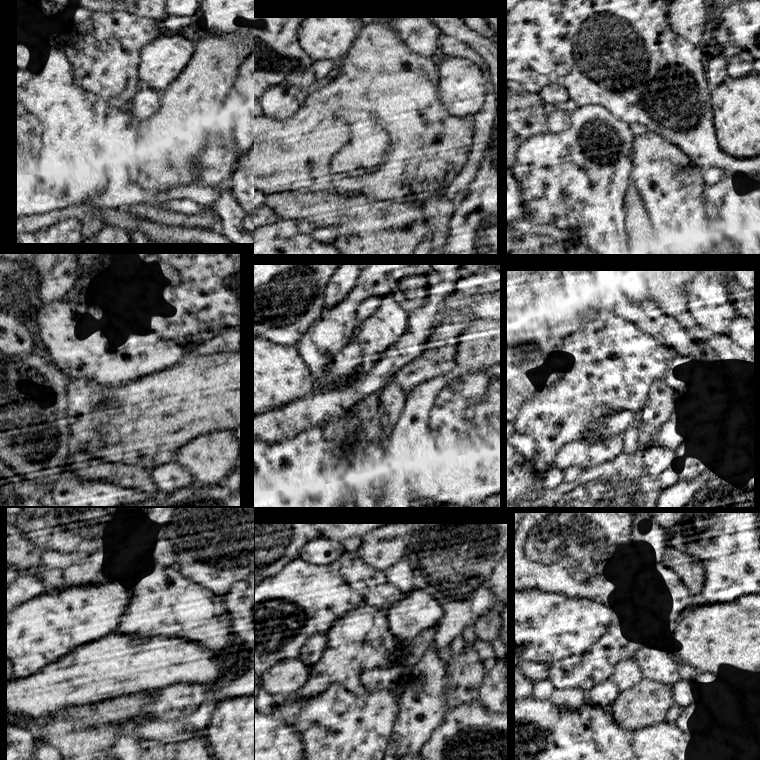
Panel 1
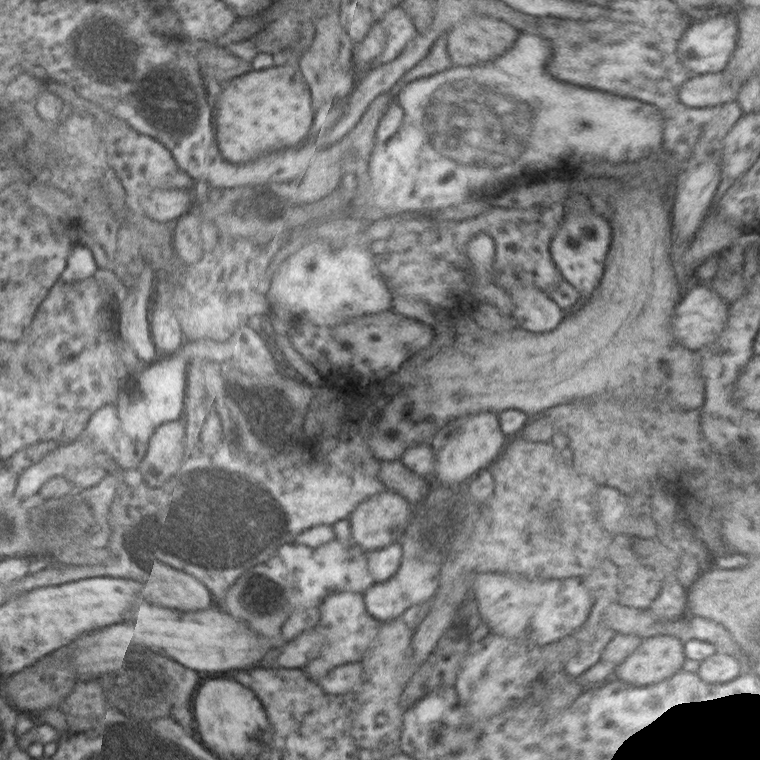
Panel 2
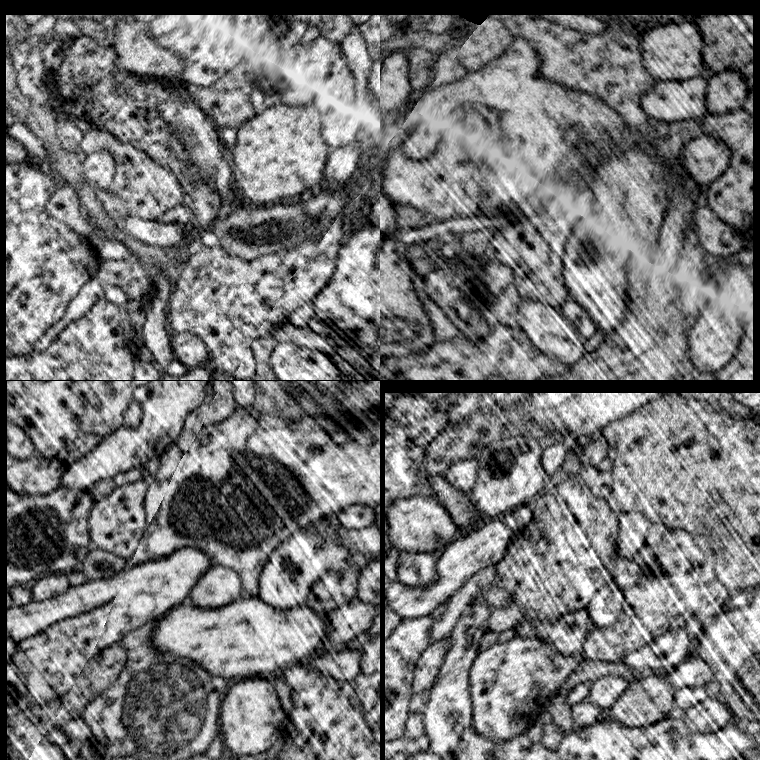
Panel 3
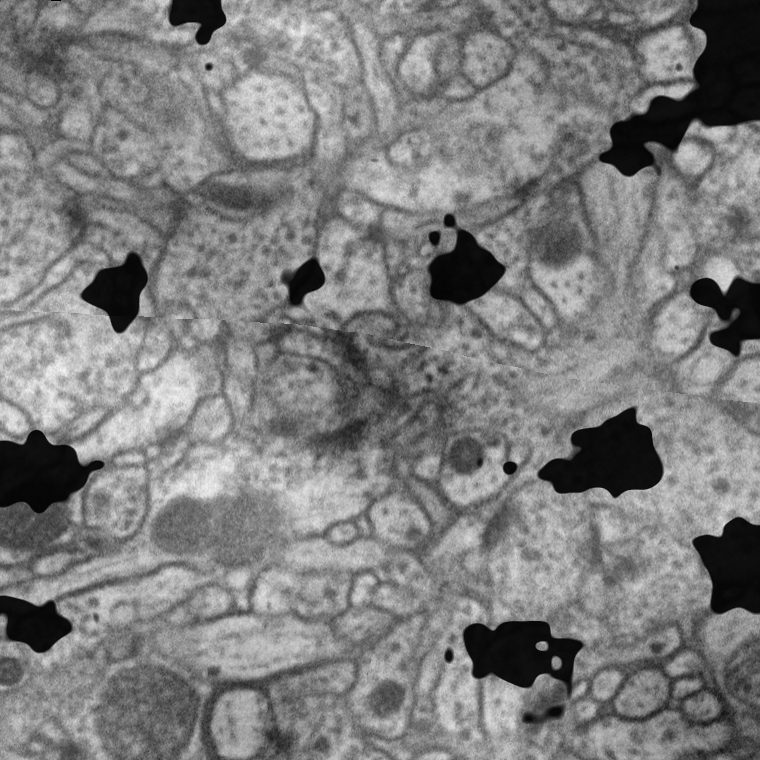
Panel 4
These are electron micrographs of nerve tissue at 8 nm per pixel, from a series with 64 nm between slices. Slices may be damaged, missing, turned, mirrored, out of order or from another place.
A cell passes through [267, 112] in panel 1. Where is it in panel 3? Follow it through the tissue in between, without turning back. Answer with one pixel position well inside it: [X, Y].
[545, 327]

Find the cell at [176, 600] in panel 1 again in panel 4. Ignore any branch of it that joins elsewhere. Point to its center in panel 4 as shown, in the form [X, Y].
[213, 600]

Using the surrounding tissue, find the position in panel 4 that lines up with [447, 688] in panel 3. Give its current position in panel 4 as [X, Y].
[454, 685]

